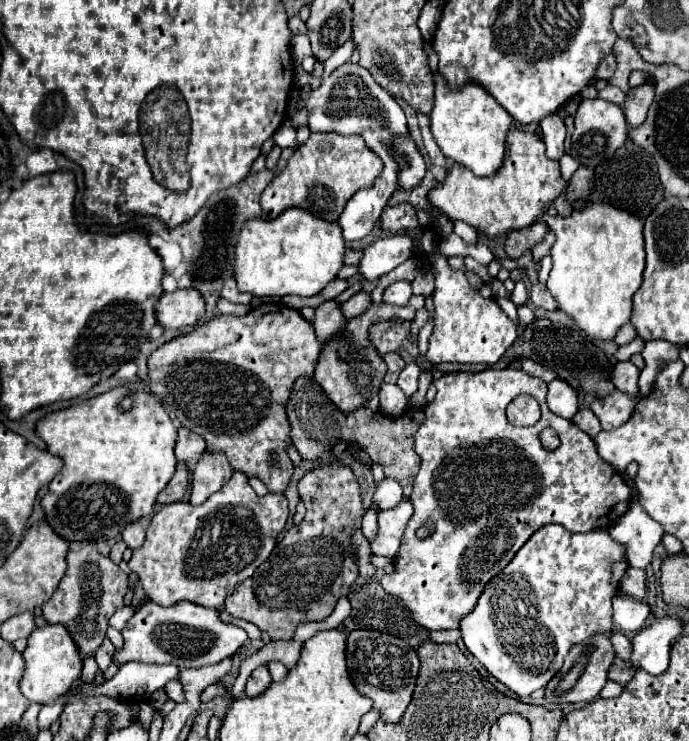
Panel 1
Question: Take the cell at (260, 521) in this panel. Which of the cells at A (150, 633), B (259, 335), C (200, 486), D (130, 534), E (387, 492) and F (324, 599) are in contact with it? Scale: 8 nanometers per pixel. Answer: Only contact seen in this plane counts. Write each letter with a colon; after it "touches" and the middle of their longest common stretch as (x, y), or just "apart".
A: touches (181, 600)
B: touches (242, 471)
C: touches (211, 495)
D: touches (144, 539)
E: apart
F: touches (250, 577)

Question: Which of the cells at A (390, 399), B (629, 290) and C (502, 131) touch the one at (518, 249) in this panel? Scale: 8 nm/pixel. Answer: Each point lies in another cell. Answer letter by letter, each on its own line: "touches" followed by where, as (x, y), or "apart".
A: apart
B: touches (545, 223)
C: apart

